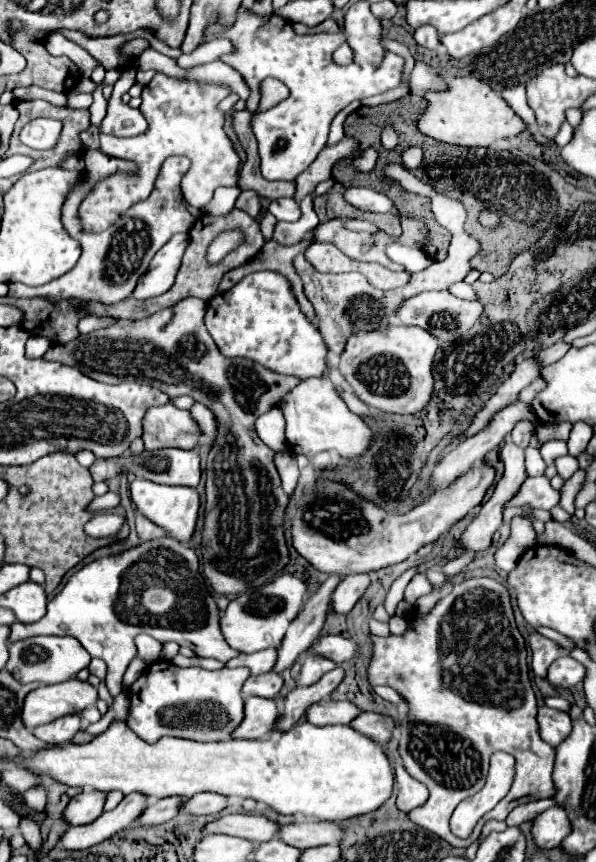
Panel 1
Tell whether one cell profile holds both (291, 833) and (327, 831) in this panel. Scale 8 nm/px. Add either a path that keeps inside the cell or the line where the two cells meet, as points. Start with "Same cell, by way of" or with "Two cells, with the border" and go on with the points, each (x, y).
Same cell, by way of (309, 832)

